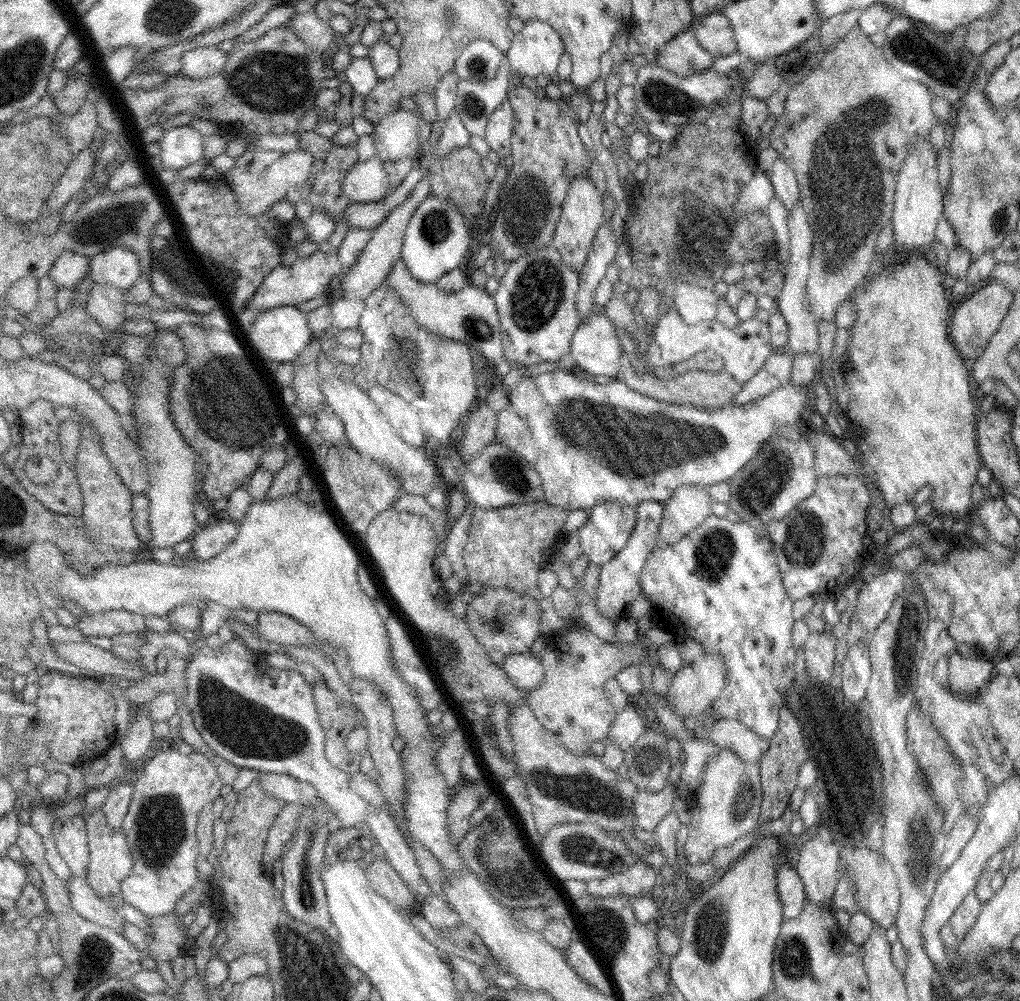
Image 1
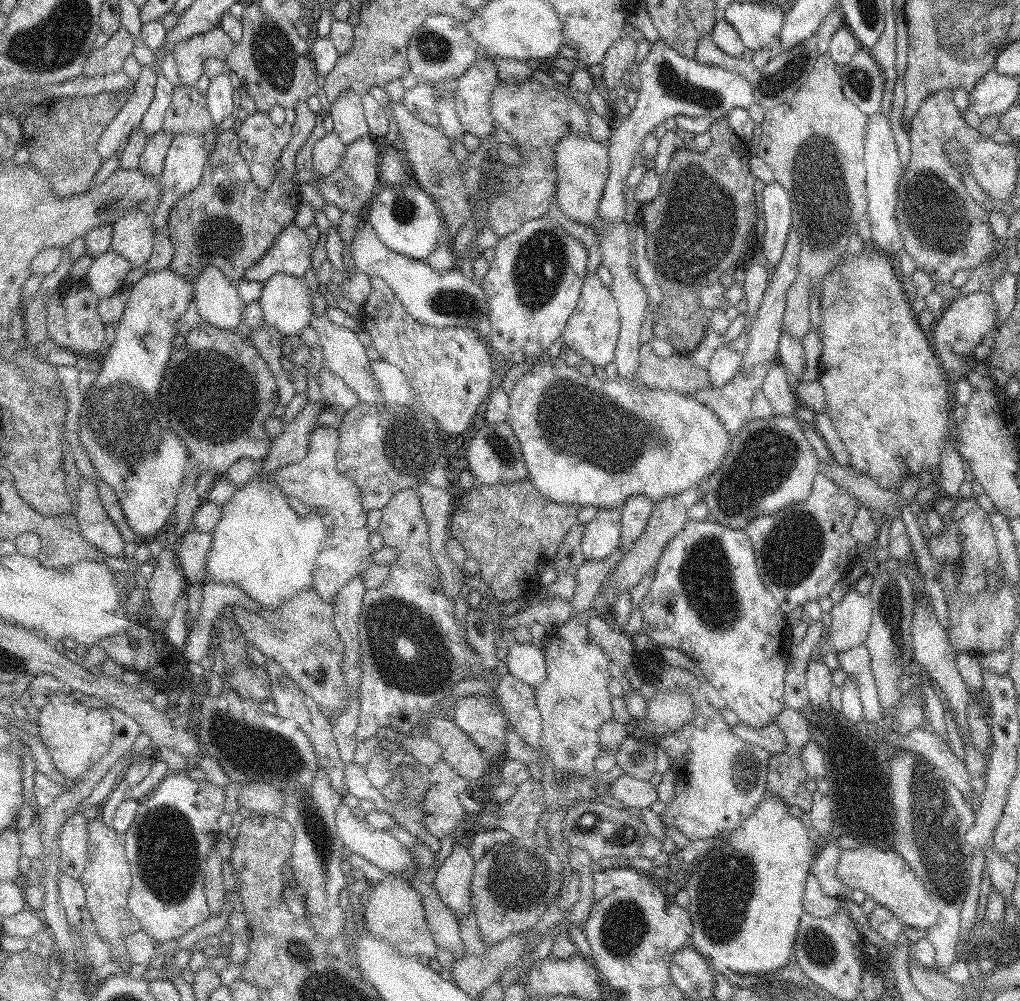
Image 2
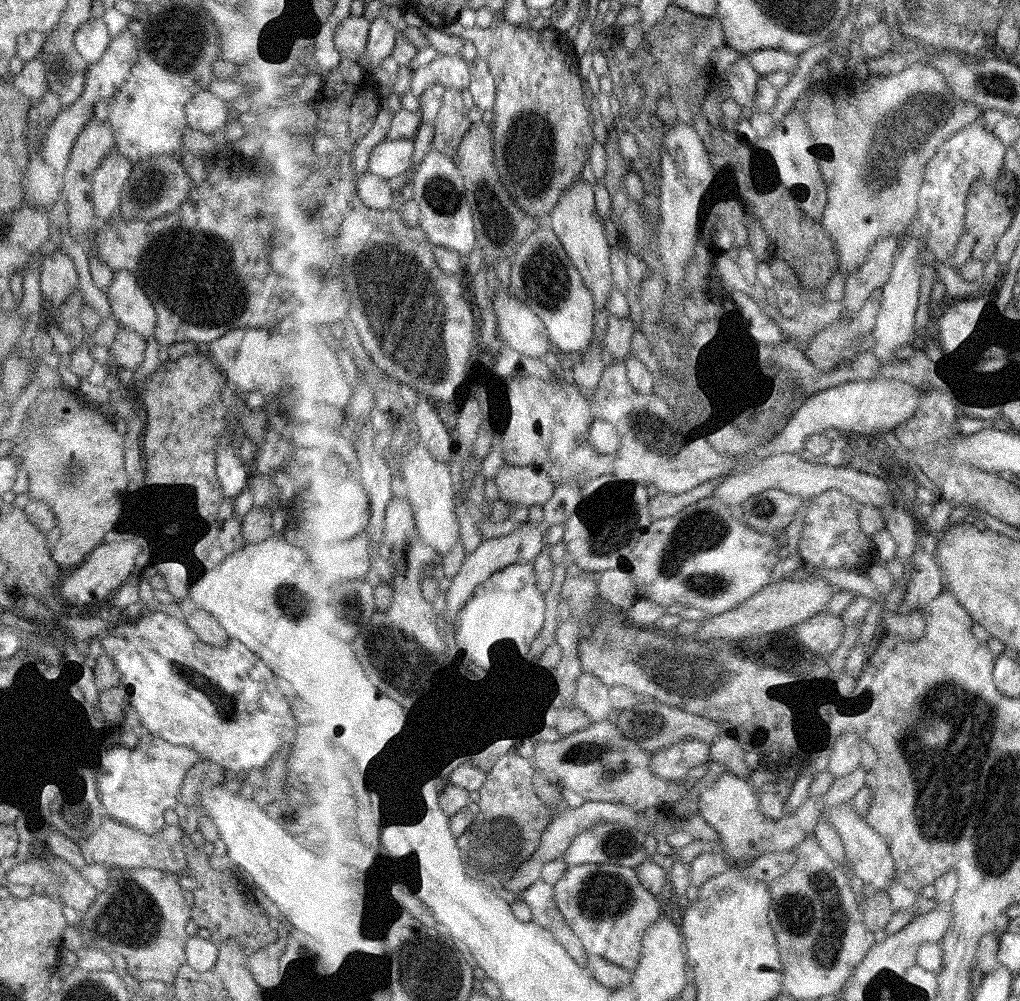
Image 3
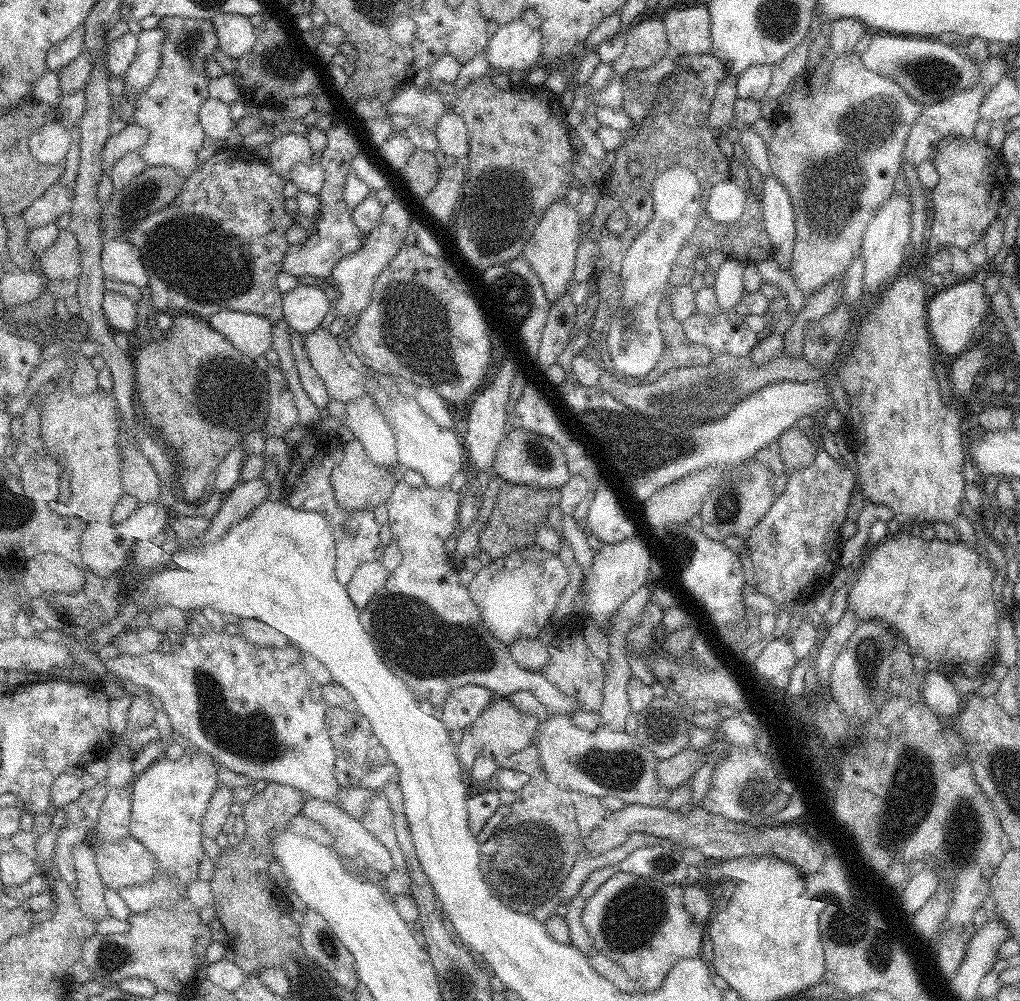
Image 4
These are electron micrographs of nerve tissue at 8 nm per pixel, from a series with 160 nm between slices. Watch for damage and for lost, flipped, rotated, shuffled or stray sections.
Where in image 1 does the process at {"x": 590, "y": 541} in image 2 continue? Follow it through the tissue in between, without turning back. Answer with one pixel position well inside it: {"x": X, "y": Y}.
{"x": 611, "y": 526}

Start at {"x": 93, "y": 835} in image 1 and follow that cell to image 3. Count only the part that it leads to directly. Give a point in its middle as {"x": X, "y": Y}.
{"x": 116, "y": 845}

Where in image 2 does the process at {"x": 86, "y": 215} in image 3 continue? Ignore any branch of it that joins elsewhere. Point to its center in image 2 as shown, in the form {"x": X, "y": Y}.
{"x": 187, "y": 110}

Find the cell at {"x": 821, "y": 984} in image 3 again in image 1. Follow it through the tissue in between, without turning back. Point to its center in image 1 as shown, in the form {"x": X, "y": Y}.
{"x": 809, "y": 965}

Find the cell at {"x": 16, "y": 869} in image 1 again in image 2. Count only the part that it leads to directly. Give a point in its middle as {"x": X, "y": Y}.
{"x": 7, "y": 898}

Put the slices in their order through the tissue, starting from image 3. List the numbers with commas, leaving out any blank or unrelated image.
3, 4, 1, 2

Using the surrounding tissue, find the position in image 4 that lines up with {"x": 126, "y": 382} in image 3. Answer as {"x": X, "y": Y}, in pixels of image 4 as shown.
{"x": 118, "y": 345}

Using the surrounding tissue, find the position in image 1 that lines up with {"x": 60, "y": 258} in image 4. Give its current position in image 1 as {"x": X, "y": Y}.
{"x": 52, "y": 271}

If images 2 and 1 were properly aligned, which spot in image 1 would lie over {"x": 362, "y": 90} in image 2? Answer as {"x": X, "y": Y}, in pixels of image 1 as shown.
{"x": 407, "y": 114}

